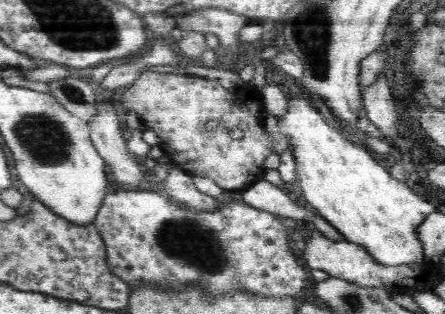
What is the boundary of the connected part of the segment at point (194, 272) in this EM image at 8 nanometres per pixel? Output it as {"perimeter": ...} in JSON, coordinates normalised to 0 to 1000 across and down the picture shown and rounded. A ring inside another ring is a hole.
{"perimeter":[[[274,602],[263,611],[245,615],[227,646],[222,675],[209,704],[213,726],[225,739],[234,780],[238,783],[238,831],[247,863],[263,876],[274,895],[290,911],[315,908],[319,895],[346,898],[348,908],[391,911],[398,920],[418,920],[418,908],[427,901],[452,901],[461,914],[461,927],[470,927],[474,939],[494,933],[575,933],[591,936],[591,946],[665,946],[679,933],[679,920],[688,914],[692,898],[692,854],[674,834],[674,825],[661,812],[652,790],[652,745],[663,713],[647,707],[629,688],[620,688],[593,666],[584,666],[548,646],[530,646],[508,640],[499,650],[492,637],[492,662],[485,672],[454,672],[429,662],[418,650],[407,659],[404,646],[389,646],[389,634],[380,634],[373,621],[333,608],[333,605],[292,605]]]}

